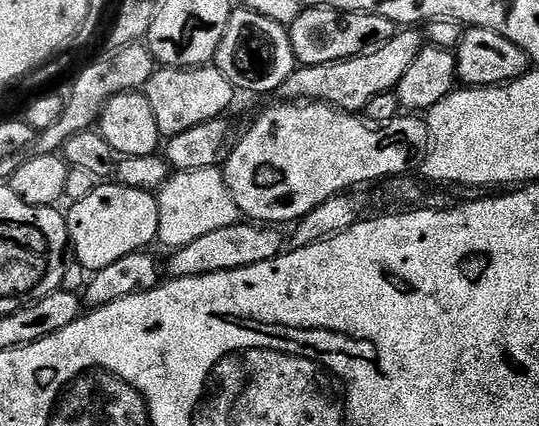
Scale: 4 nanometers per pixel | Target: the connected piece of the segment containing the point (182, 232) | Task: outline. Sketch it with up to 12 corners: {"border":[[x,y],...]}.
{"border":[[218,168],[171,173],[157,241],[171,251],[240,222]]}

